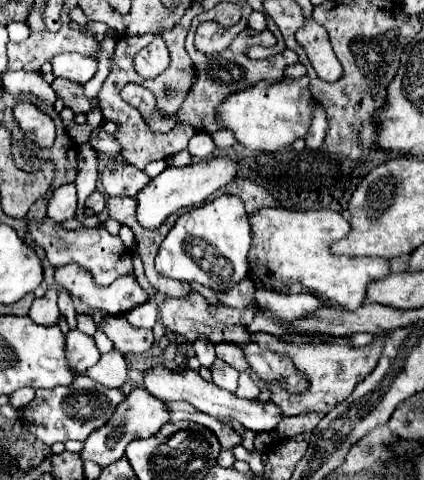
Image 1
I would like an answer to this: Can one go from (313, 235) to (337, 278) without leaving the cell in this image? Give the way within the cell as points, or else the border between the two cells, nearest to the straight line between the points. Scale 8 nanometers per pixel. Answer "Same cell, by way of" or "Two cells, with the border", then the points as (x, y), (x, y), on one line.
Same cell, by way of (323, 258)

